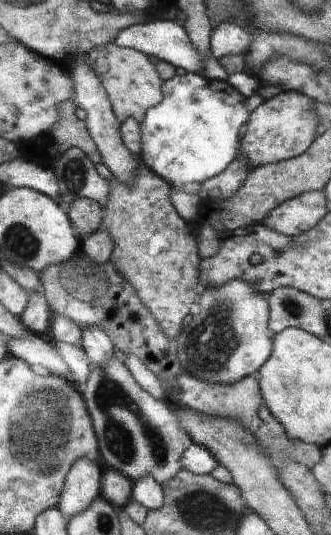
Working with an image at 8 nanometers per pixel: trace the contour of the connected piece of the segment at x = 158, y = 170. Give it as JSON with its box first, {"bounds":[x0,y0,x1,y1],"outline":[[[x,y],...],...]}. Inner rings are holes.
{"bounds":[140,75,247,186],"outline":[[[173,75],[164,83],[162,102],[151,108],[140,125],[143,164],[171,186],[204,183],[222,173],[239,152],[239,128],[247,124],[245,97],[230,83],[205,75]]]}

